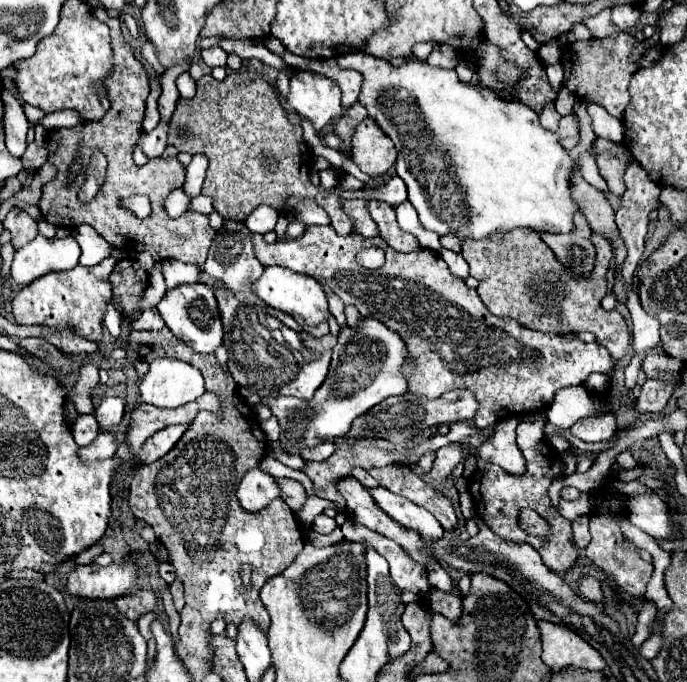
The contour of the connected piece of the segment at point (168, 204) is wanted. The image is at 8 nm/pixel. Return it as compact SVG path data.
M182 188L172 190L172 192L168 194L168 200L164 200L164 210L168 212L168 216L178 218L178 216L182 216L182 214L188 210L190 200L192 200L192 198L190 198Z

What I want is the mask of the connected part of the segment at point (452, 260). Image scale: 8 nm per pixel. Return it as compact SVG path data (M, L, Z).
M442 248L442 250L440 250L440 256L442 256L442 260L448 264L450 272L452 272L456 278L460 278L460 280L466 280L466 278L468 278L468 264L466 264L466 260L464 260L460 254Z

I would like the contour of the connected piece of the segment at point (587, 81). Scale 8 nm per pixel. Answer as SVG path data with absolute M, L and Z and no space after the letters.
M620 32L610 38L590 38L584 42L576 42L576 48L570 50L572 58L568 60L568 68L564 68L564 86L576 96L590 100L594 104L604 106L614 118L622 120L622 114L630 102L628 82L630 76L638 70L638 60L632 58L632 50L646 42L638 42L628 32Z

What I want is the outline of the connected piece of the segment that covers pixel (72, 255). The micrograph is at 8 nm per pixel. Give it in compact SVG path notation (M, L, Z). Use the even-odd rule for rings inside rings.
M38 234L36 240L16 250L10 276L20 288L24 288L44 274L78 266L78 256L80 246L72 236L50 240Z

